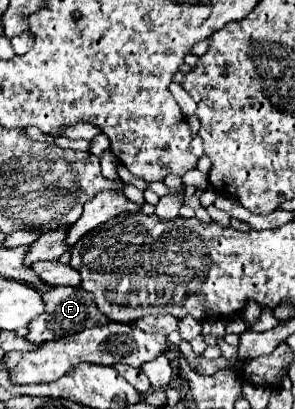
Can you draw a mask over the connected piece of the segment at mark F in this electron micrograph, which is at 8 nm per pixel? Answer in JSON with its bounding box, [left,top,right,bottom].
[26,287,108,345]

